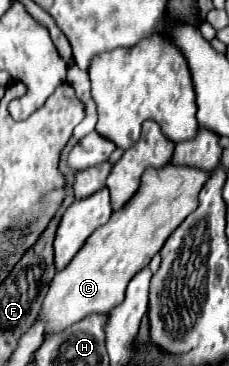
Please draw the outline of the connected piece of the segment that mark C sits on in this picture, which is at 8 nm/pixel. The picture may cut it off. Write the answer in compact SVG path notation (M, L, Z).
M177 164L147 168L135 196L107 224L97 228L67 268L53 278L39 316L47 324L47 332L69 328L89 314L107 314L119 306L129 280L151 262L167 236L199 206L197 194L209 178L211 172Z

